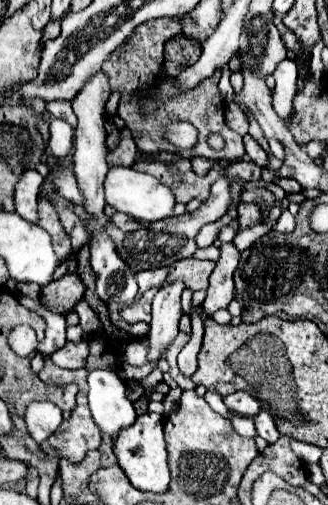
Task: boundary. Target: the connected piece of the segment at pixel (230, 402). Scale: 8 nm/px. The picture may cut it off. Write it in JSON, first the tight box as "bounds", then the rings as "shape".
{"bounds":[223,392,261,418],"shape":[[[233,392],[233,394],[225,396],[223,402],[231,412],[235,412],[239,416],[245,416],[245,418],[255,418],[261,410],[259,402],[249,392]]]}

